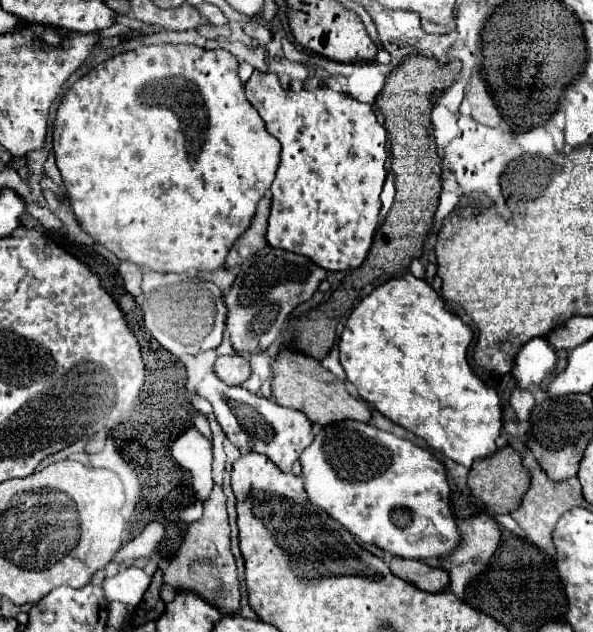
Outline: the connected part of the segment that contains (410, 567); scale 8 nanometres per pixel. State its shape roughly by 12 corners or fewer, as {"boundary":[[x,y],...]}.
{"boundary":[[418,560],[390,562],[392,574],[424,592],[448,588],[448,572]]}

